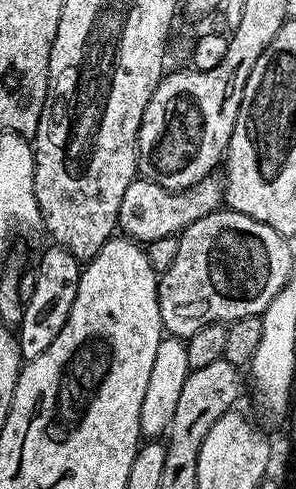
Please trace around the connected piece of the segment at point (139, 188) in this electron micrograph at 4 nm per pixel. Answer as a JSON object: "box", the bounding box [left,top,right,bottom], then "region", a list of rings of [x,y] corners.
{"box":[117,177,223,244],"region":[[[138,177],[129,185],[127,192],[123,192],[123,204],[119,204],[117,224],[124,237],[131,238],[134,242],[148,244],[180,235],[182,230],[195,224],[195,220],[222,209],[222,206],[223,182],[220,177],[204,178],[202,182],[196,182],[186,190],[168,190]]]}

